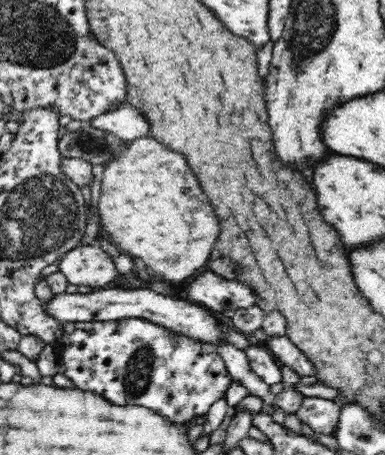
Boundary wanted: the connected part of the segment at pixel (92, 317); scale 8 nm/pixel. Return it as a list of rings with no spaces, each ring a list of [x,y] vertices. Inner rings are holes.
[[[103,288],[84,293],[62,293],[62,295],[52,296],[45,303],[42,302],[46,316],[60,323],[66,322],[92,322],[92,321],[116,321],[126,317],[142,317],[159,323],[167,327],[173,333],[186,334],[194,338],[200,338],[206,342],[217,343],[228,340],[228,335],[222,333],[218,327],[221,322],[212,315],[211,311],[194,304],[183,295],[180,297],[170,297],[155,292],[150,288],[129,289],[123,288]]]

